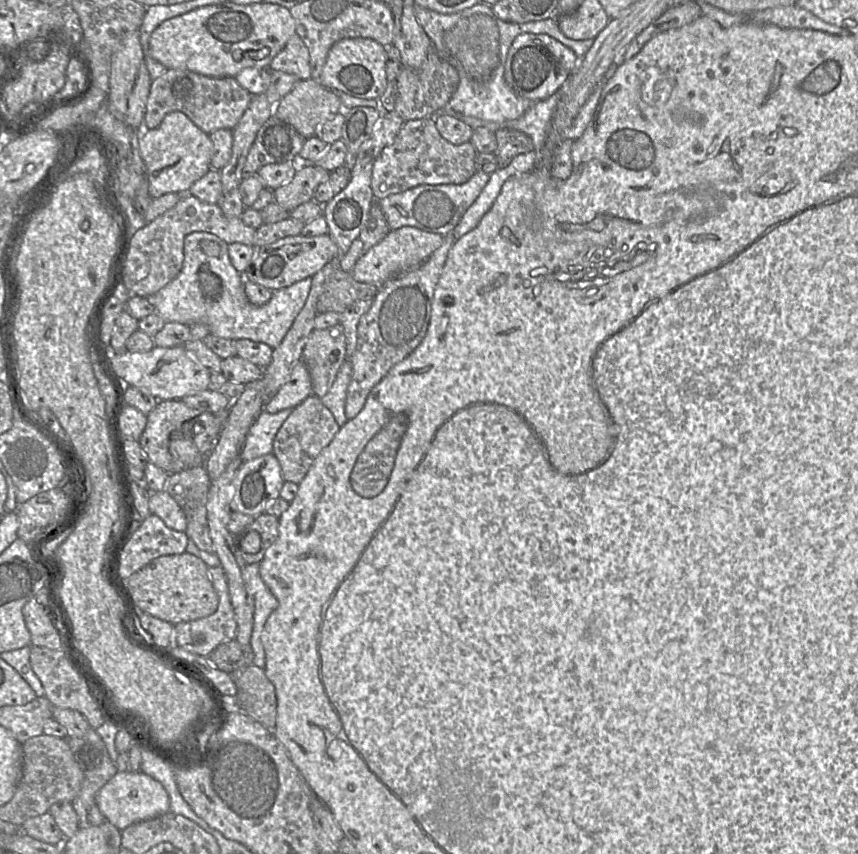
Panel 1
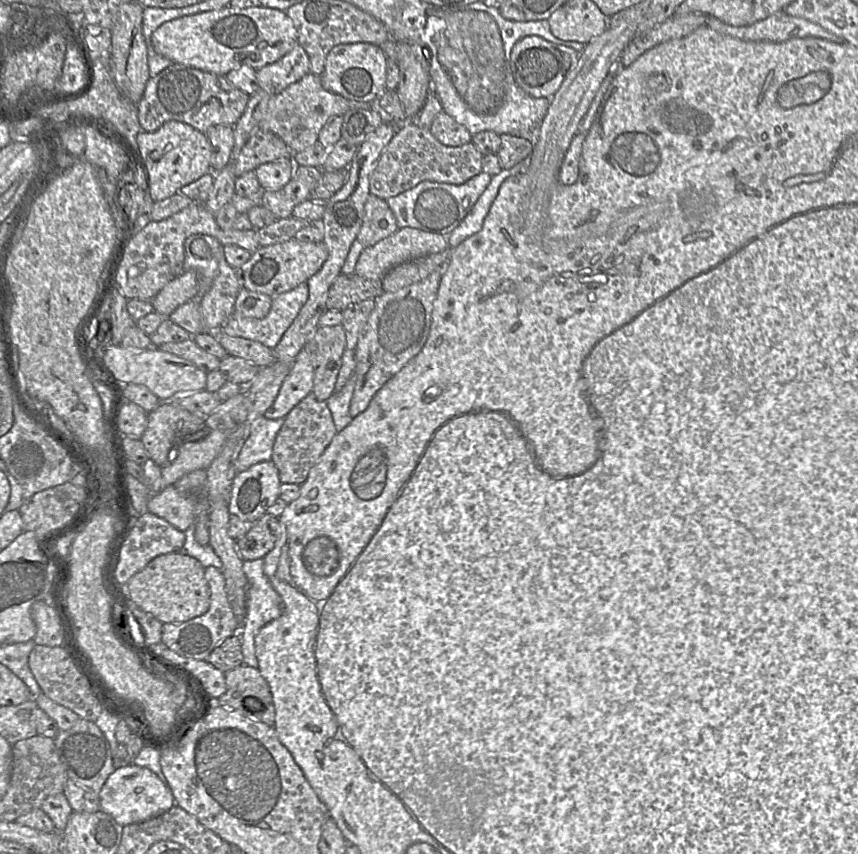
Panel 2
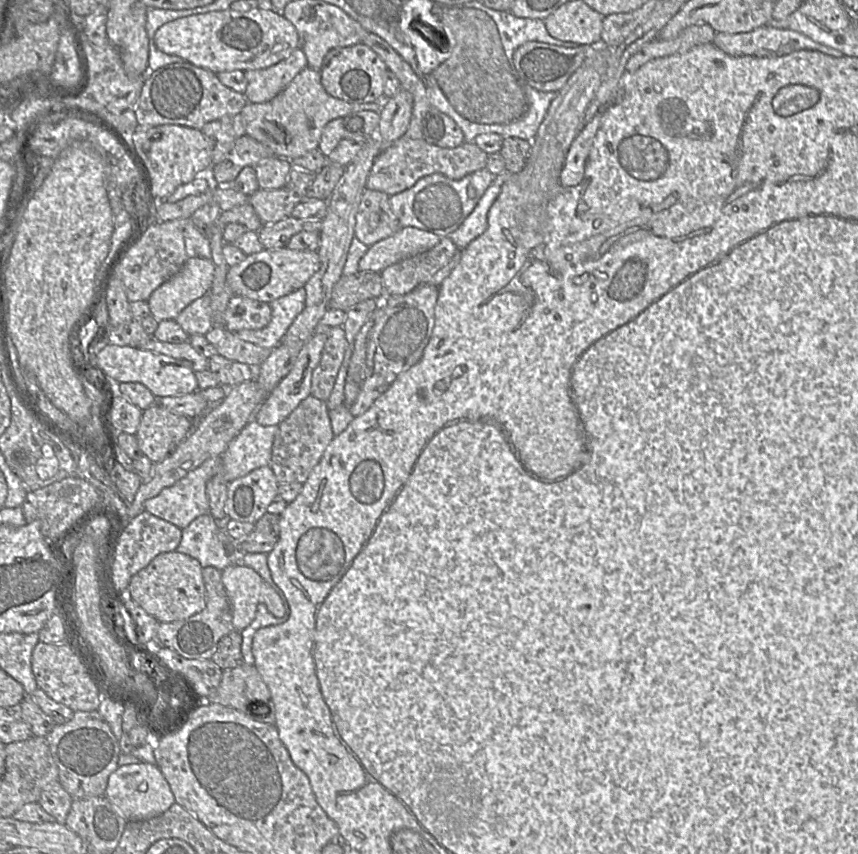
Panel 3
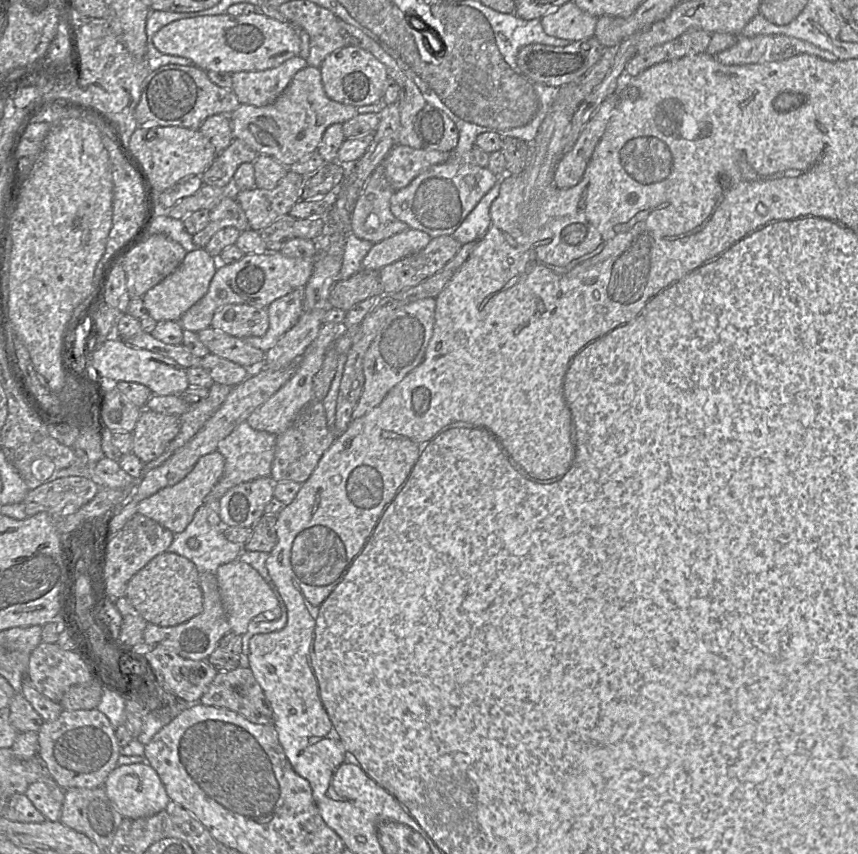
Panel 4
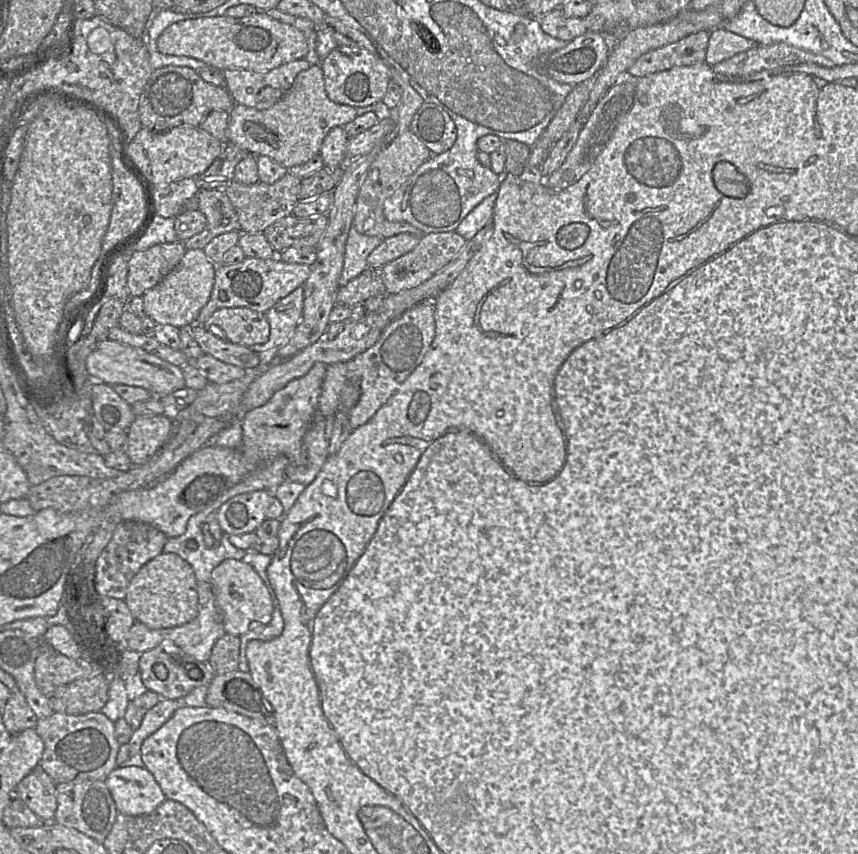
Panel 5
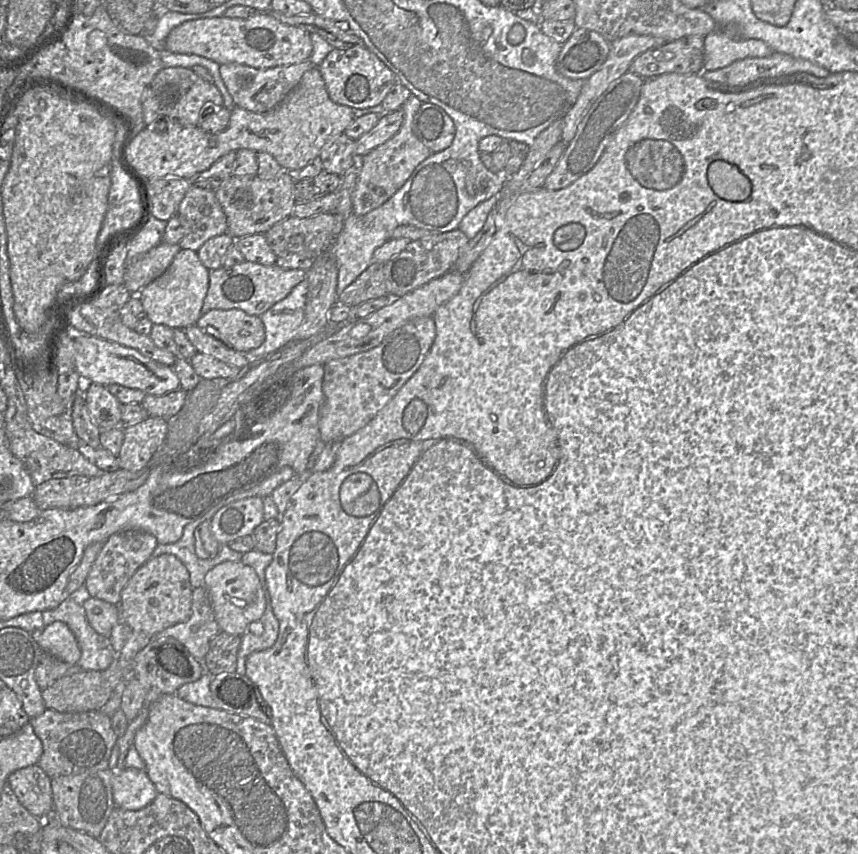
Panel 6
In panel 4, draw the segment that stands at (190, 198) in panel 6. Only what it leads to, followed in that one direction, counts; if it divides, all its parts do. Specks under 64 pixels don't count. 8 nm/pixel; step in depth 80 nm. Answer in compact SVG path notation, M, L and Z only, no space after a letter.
M233 195L224 197L216 207L210 210L208 225L193 235L193 242L198 247L205 248L210 239L226 227L234 227L241 232L250 229L246 214Z

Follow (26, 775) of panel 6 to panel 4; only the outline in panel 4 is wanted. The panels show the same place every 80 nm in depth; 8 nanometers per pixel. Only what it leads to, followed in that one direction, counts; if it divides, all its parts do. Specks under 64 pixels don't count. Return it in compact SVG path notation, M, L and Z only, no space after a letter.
M51 776L32 783L25 795L47 820L60 822L65 790Z

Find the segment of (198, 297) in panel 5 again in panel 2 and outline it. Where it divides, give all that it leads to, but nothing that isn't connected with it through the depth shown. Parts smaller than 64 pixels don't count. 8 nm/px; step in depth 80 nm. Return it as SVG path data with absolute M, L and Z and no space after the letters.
M195 270L184 271L151 300L154 311L162 317L169 317L179 306L198 294L198 274Z

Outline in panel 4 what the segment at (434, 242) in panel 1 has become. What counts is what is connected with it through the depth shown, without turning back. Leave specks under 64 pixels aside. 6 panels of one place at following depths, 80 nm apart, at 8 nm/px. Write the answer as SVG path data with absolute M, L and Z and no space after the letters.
M408 229L375 243L362 260L363 269L380 270L402 258L417 253L431 241L425 232Z

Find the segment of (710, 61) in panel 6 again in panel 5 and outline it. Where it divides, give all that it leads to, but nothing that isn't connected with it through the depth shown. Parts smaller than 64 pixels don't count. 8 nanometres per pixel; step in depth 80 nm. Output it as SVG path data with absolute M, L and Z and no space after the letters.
M722 27L715 28L709 32L705 63L712 67L757 45L754 40L746 39Z

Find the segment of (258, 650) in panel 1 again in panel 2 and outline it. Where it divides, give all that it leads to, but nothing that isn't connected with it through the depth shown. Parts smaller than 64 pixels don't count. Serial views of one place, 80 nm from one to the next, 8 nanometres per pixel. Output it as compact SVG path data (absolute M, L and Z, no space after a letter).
M264 558L245 560L243 570L249 581L247 612L241 623L244 664L258 668L255 638L260 629L282 613L282 600L264 573Z

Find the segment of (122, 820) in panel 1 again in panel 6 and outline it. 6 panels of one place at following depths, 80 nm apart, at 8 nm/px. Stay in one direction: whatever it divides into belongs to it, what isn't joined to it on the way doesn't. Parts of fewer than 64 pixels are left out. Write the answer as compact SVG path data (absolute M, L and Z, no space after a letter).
M134 768L113 773L112 792L115 806L130 811L146 807L159 794L146 771Z

